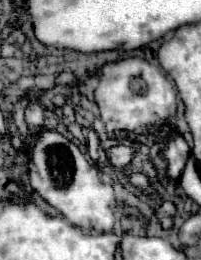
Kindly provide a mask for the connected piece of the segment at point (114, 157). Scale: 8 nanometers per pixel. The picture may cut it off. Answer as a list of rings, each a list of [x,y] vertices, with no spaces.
[[[125,145],[113,147],[111,153],[109,153],[109,161],[111,161],[111,165],[121,167],[121,169],[125,169],[125,167],[131,163],[131,157],[133,157],[133,151],[131,151],[129,147],[125,147]]]

